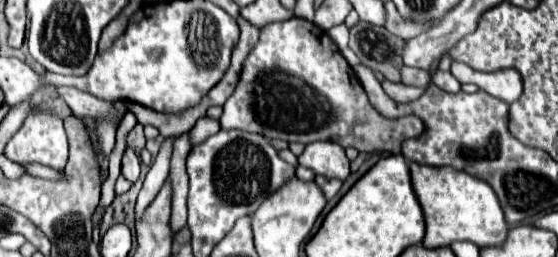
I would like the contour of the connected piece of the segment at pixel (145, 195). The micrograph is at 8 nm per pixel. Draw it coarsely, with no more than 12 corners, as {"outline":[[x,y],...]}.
{"outline":[[167,137],[145,177],[137,199],[135,213],[143,209],[159,193],[169,175],[173,141]]}

